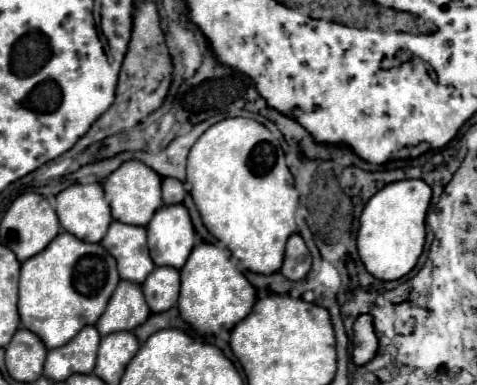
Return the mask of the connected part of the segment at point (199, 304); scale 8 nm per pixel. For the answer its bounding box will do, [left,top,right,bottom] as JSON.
[179,242,257,334]

